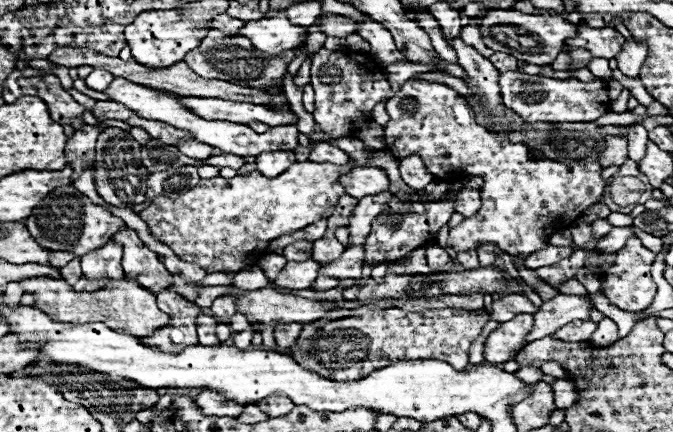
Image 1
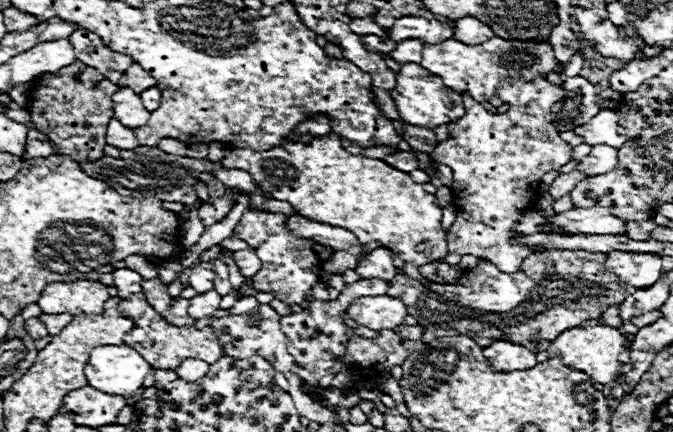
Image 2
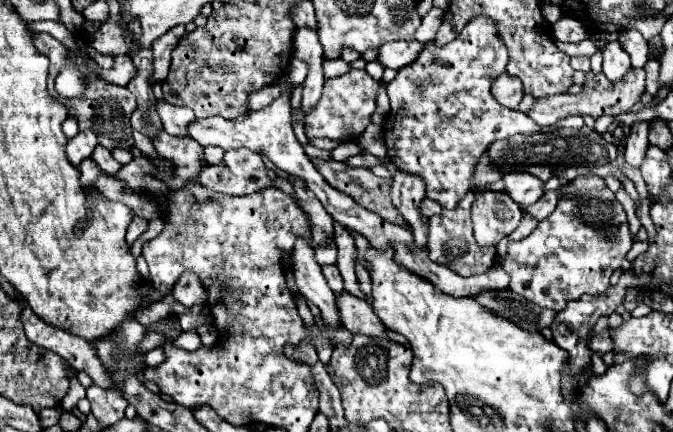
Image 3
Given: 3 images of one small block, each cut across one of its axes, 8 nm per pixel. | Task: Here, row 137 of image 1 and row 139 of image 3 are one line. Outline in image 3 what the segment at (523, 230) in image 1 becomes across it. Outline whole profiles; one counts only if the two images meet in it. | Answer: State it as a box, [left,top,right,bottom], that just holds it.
[384,14,538,208]

